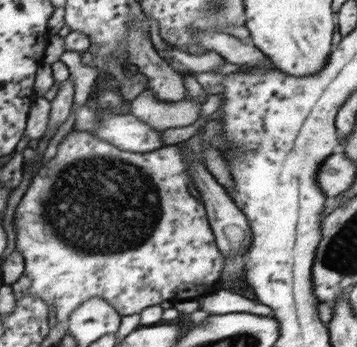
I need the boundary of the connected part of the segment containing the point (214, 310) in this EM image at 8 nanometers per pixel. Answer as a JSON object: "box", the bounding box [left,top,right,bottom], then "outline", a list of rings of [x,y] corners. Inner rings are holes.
{"box":[200,289,272,316],"outline":[[[222,289],[202,296],[200,310],[210,312],[210,315],[223,315],[233,312],[249,312],[258,316],[272,316],[272,309],[255,300],[248,300],[240,294],[235,294],[231,289]]]}

